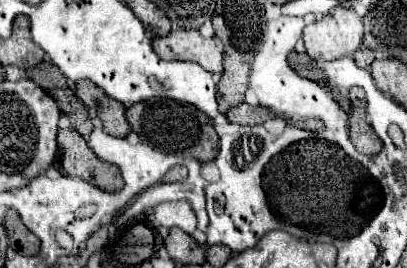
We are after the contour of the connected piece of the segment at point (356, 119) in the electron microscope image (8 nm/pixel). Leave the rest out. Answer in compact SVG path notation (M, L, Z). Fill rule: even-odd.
M357 92L359 96L351 96L353 102L353 112L349 118L349 128L351 128L351 142L361 154L379 154L383 150L383 142L379 136L375 136L375 130L367 124L365 120L365 94Z

